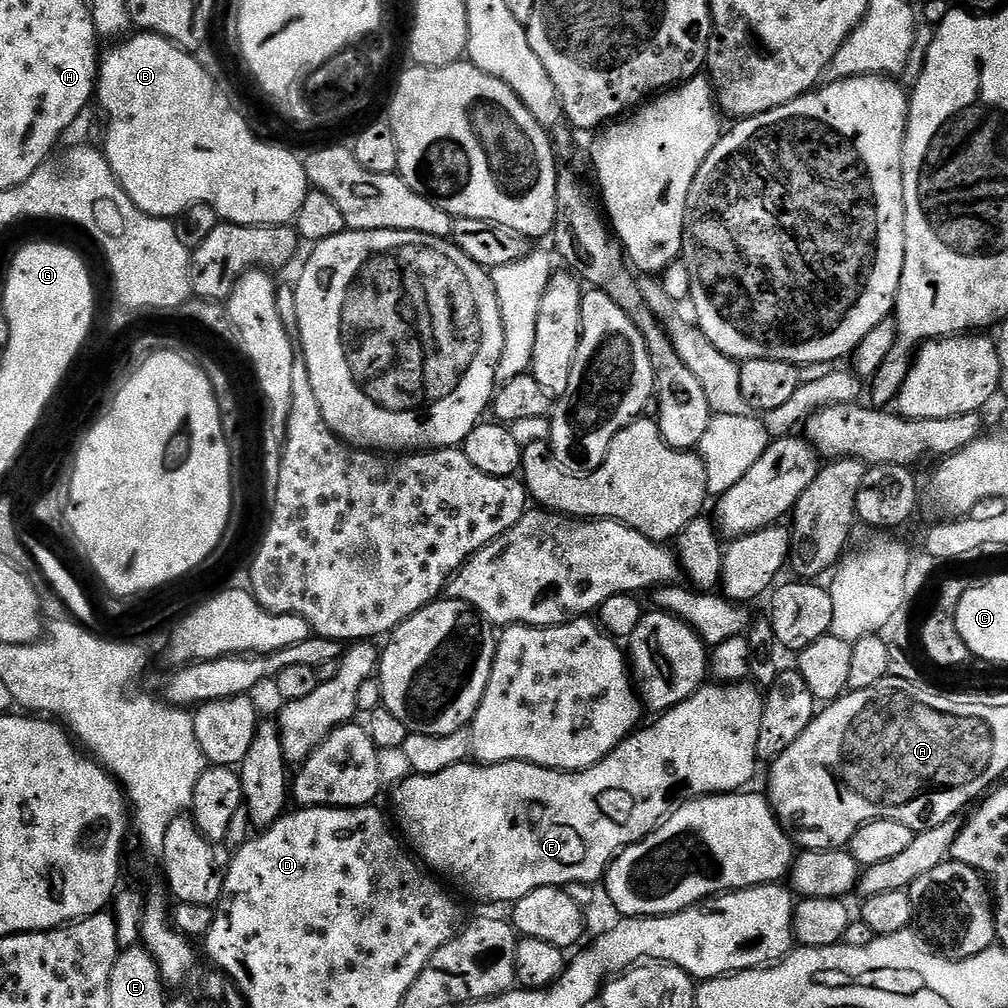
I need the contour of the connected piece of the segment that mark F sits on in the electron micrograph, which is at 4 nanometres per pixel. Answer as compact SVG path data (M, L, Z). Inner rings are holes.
M719 682L705 683L686 702L659 713L656 721L647 728L639 730L627 736L614 751L602 762L598 762L593 768L587 768L581 772L556 772L553 768L543 768L537 764L531 764L525 760L511 760L501 764L482 764L479 762L465 762L450 766L450 770L442 770L433 776L417 776L415 774L403 780L401 784L395 785L396 808L400 811L399 831L410 843L416 847L415 855L437 877L449 876L462 891L484 904L505 904L511 906L526 894L530 894L539 888L564 888L570 884L587 884L596 886L604 879L604 873L608 871L608 865L616 859L618 852L624 851L632 844L637 844L642 838L646 838L656 829L657 824L664 819L665 815L672 811L675 796L679 798L695 798L698 796L715 796L717 794L736 794L739 788L744 788L752 780L756 772L758 761L756 751L758 750L758 738L762 730L762 710L764 709L764 696L761 689L752 682L741 682L739 684L722 684Z

